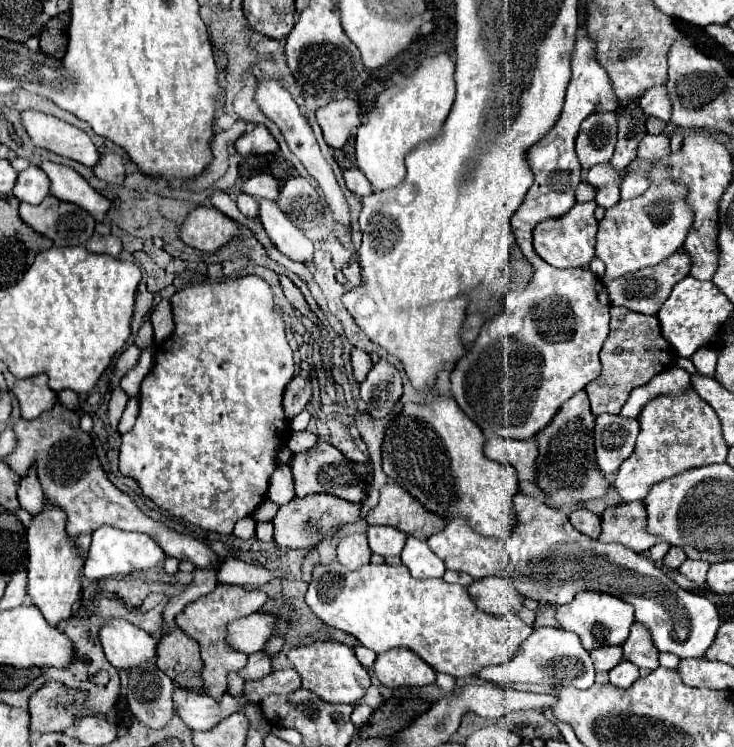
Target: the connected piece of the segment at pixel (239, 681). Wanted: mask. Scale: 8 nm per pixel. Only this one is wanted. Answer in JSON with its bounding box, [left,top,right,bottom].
[228,673,244,697]

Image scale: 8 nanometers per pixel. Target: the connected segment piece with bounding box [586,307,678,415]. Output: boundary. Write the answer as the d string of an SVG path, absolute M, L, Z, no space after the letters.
M612 307L610 309L610 335L600 351L602 361L602 373L598 379L586 385L592 413L620 413L624 403L630 397L630 391L634 387L646 385L654 375L666 371L676 363L676 353L672 351L670 343L662 337L660 321L654 315L640 315L634 311L628 311L624 307Z

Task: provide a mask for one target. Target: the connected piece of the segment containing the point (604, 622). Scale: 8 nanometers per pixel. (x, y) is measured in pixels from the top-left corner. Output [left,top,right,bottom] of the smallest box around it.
[556,591,634,651]

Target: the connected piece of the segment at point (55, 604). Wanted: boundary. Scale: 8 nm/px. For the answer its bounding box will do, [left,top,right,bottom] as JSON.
[28,501,84,625]

